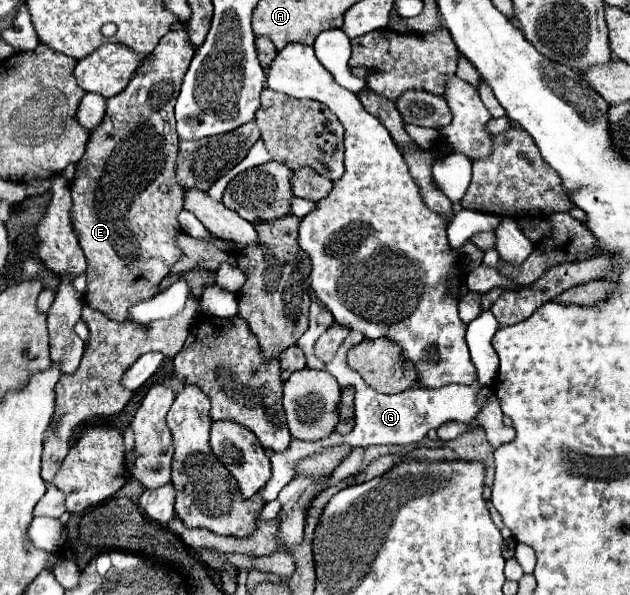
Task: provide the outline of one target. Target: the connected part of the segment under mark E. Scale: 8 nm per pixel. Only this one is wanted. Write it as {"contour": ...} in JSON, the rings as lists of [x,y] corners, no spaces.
{"contour":[[[186,28],[168,32],[158,42],[152,54],[148,54],[144,64],[140,64],[136,70],[126,90],[106,102],[106,114],[102,122],[90,132],[86,152],[76,164],[76,172],[70,182],[70,222],[88,262],[88,286],[84,302],[116,322],[134,322],[128,316],[128,310],[138,302],[156,296],[160,282],[182,258],[182,250],[178,248],[176,238],[182,232],[178,214],[182,212],[184,190],[176,182],[176,156],[180,138],[176,134],[174,102],[178,98],[180,82],[188,70],[192,54],[194,52],[192,46],[188,46]]]}

